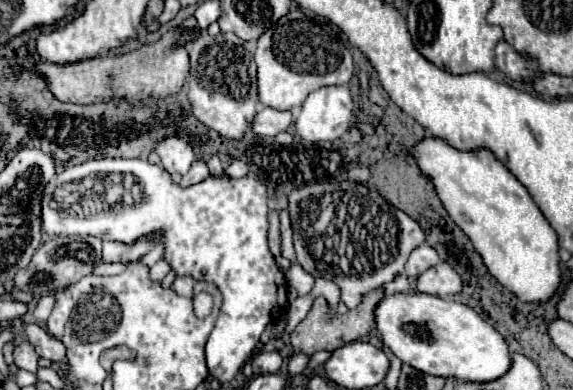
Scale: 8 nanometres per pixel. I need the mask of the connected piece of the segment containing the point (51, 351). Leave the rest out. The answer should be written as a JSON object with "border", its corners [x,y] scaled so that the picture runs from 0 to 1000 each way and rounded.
{"border":[[[45,831],[42,841],[49,877],[59,887],[66,913],[84,918],[91,928],[115,928],[115,892],[108,887],[108,877],[101,877],[94,862],[73,846],[66,831]]]}

